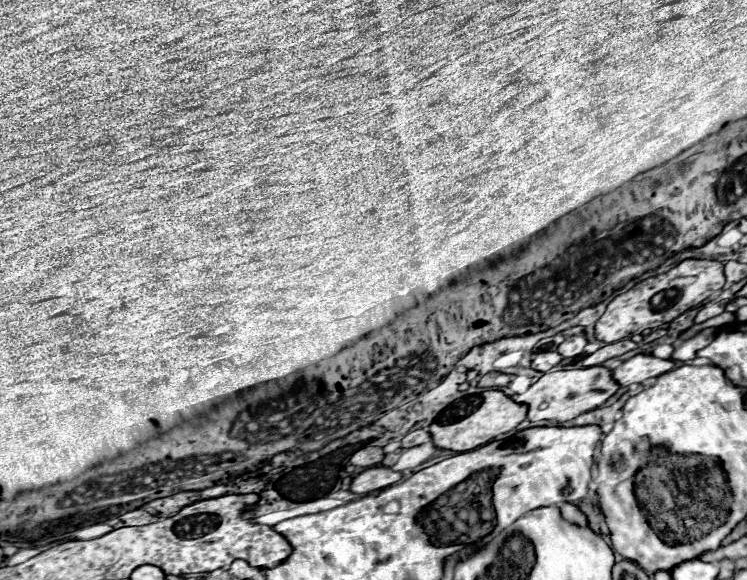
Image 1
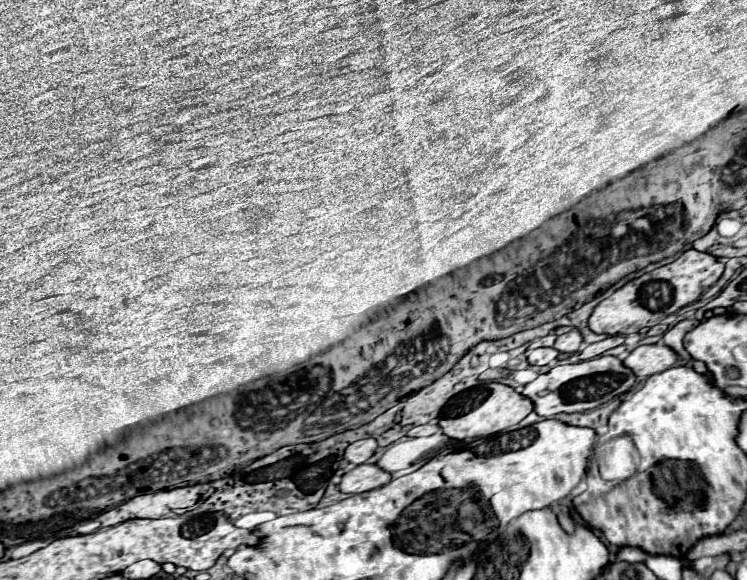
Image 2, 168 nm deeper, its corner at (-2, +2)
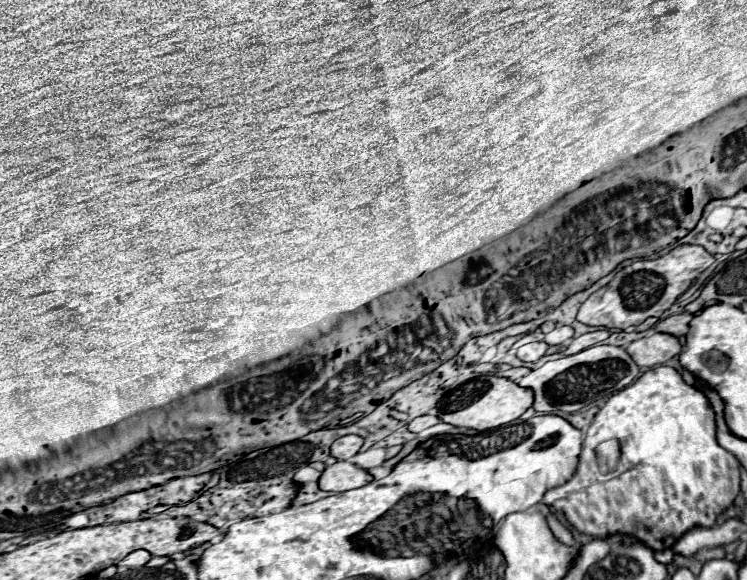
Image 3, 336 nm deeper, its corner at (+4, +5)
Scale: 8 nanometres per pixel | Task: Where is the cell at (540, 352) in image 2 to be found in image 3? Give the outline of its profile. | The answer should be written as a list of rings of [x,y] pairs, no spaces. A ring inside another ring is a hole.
[[[538,341],[538,343],[528,343],[528,345],[522,345],[516,355],[520,361],[538,361],[542,355],[546,355],[546,349],[548,345],[544,341]]]

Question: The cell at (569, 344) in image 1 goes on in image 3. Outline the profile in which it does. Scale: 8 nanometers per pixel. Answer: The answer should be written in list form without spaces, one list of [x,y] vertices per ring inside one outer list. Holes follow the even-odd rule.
[[[558,325],[554,331],[550,331],[550,333],[544,337],[544,341],[546,341],[548,345],[566,345],[568,339],[572,339],[572,337],[574,337],[574,329],[572,329],[572,327]]]

